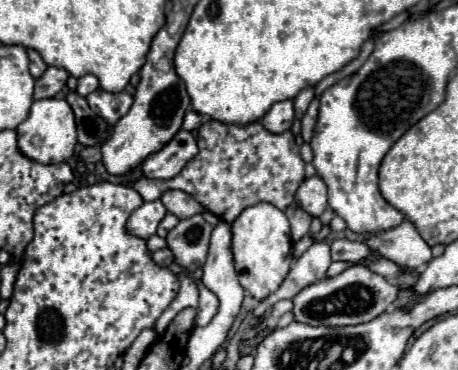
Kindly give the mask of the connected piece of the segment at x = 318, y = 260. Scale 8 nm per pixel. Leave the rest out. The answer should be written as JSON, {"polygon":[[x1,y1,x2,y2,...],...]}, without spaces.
{"polygon":[[314,242,298,260,296,264,290,268,288,276,284,278,284,282,280,284,280,288,270,294,268,298,264,298,262,302,258,302,258,306,254,308,256,316,262,316,266,308,274,306,278,300,284,298,294,298,302,288,318,282,324,278,328,266,330,266,332,258,330,258,330,246,326,242]]}

